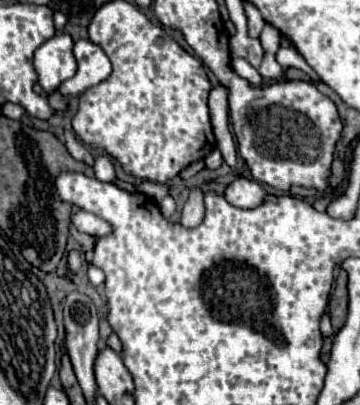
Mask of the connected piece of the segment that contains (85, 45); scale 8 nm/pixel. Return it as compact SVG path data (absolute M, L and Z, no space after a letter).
M79 40L73 48L77 60L77 74L59 86L63 96L83 94L87 88L103 82L111 74L111 62L107 54L91 40Z

